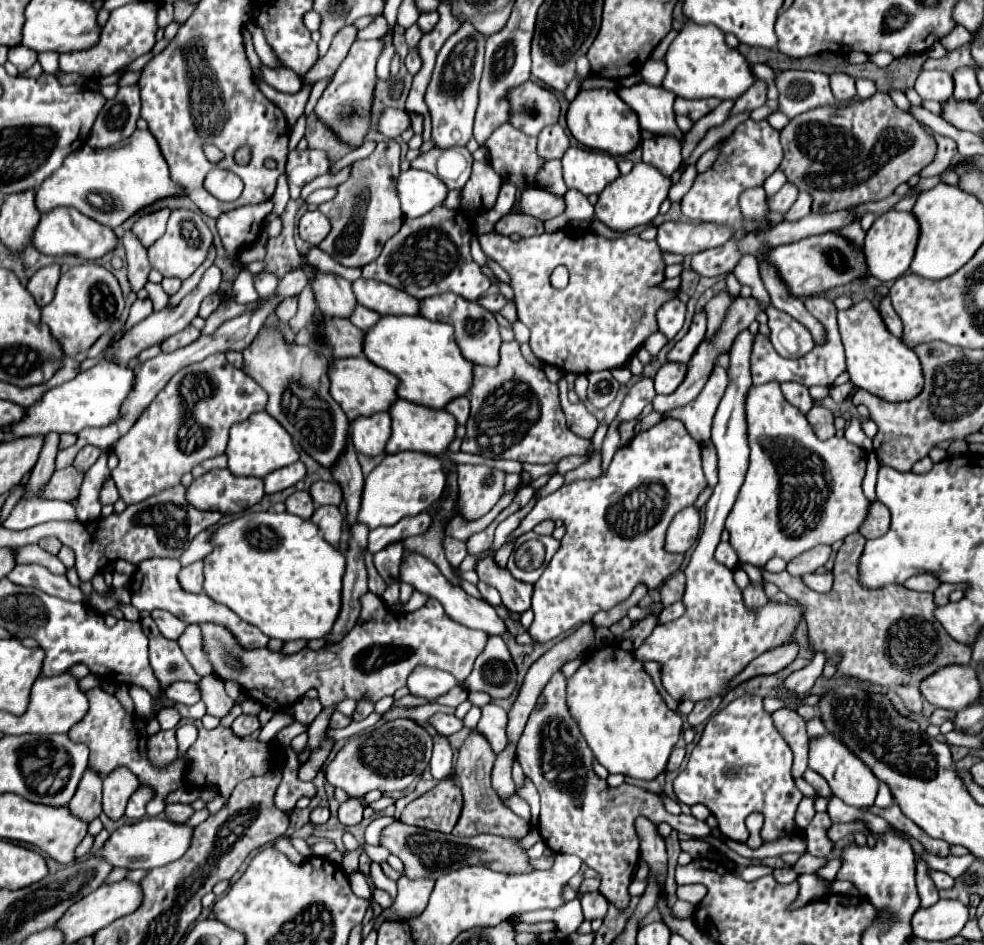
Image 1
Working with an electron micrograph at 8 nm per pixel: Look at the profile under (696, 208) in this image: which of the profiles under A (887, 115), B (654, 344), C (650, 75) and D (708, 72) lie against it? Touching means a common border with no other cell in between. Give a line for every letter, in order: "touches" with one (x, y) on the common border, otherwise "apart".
A: touches (782, 149)
B: apart
C: apart
D: apart

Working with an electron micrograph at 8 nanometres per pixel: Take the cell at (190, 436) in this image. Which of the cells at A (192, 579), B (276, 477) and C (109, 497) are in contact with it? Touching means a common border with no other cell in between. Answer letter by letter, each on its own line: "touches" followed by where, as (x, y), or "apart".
A: apart
B: apart
C: touches (116, 487)

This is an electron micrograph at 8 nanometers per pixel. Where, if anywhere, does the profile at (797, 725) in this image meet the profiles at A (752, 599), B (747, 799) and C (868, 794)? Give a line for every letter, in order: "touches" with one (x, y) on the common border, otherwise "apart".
A: apart
B: touches (786, 743)
C: touches (808, 753)

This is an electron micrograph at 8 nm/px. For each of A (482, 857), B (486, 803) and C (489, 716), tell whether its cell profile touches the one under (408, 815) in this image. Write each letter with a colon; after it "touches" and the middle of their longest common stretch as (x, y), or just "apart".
A: touches (423, 827)
B: touches (462, 804)
C: apart

